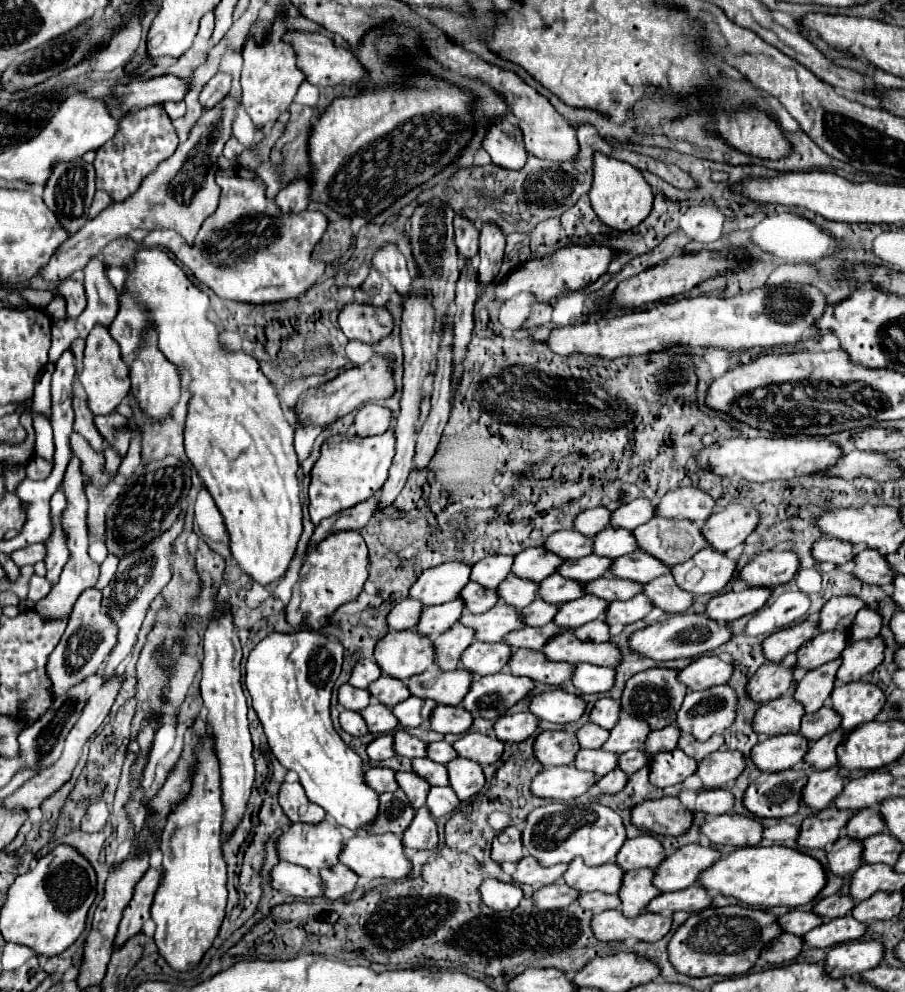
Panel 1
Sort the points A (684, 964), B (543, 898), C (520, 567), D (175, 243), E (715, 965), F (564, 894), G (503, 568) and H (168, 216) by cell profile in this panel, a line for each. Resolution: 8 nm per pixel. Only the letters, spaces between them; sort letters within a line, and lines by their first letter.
A E
B F
C
D
G
H

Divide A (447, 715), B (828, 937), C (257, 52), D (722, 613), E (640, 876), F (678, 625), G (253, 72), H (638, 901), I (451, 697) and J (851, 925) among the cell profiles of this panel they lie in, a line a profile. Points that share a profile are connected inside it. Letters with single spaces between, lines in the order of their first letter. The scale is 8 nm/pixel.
A
B J
C G
D
E H
F
I

